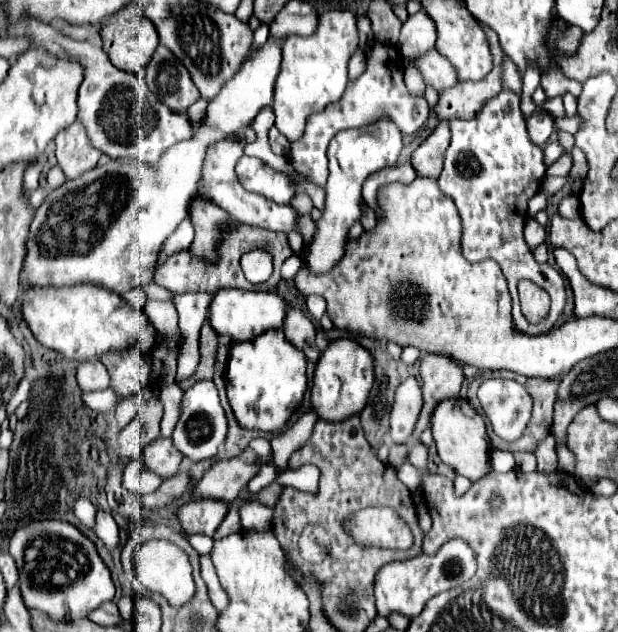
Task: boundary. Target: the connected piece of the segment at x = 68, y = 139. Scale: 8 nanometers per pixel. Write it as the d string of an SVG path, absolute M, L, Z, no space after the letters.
M78 119L72 125L64 127L56 135L54 143L56 143L58 165L62 167L62 171L66 173L68 179L74 179L74 177L90 171L92 167L96 167L96 163L102 155L96 147L90 145L88 133Z

